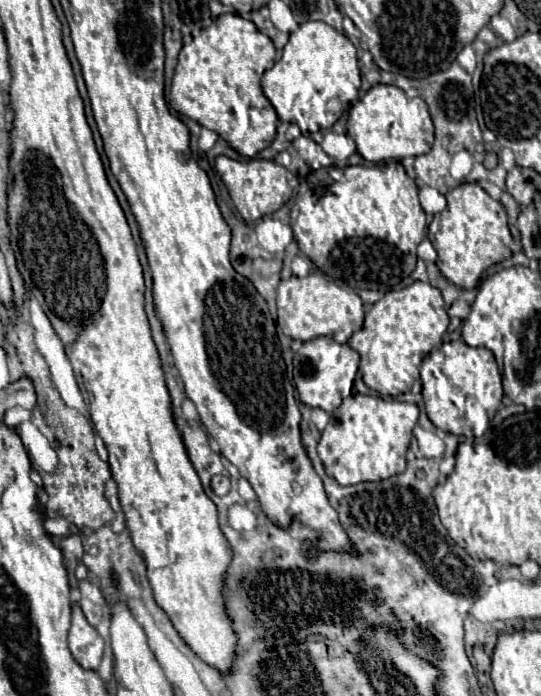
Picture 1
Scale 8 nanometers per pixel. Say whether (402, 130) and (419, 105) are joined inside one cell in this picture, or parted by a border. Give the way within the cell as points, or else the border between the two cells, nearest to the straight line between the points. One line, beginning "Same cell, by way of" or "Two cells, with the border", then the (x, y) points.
Same cell, by way of (403, 131)

